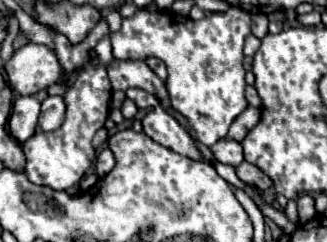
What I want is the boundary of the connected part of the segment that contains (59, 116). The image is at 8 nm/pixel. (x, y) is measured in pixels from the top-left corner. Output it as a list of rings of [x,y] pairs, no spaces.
[[[50,96],[48,100],[42,102],[42,112],[40,112],[40,128],[42,130],[56,130],[64,122],[66,114],[66,104],[62,96]]]

